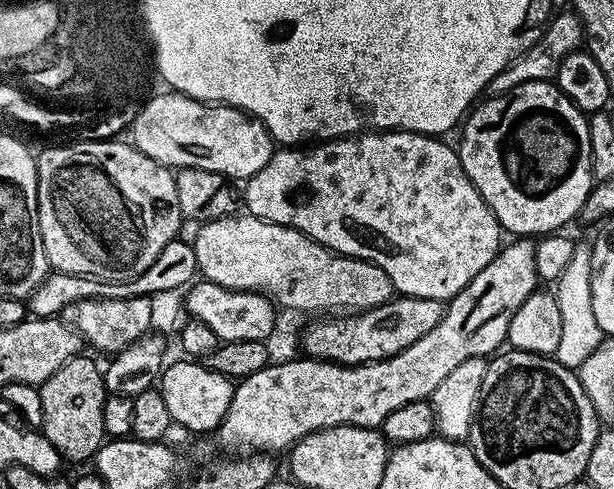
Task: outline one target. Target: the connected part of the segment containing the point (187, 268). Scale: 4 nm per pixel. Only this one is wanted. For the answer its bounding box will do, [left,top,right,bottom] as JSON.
[28,238,198,318]

